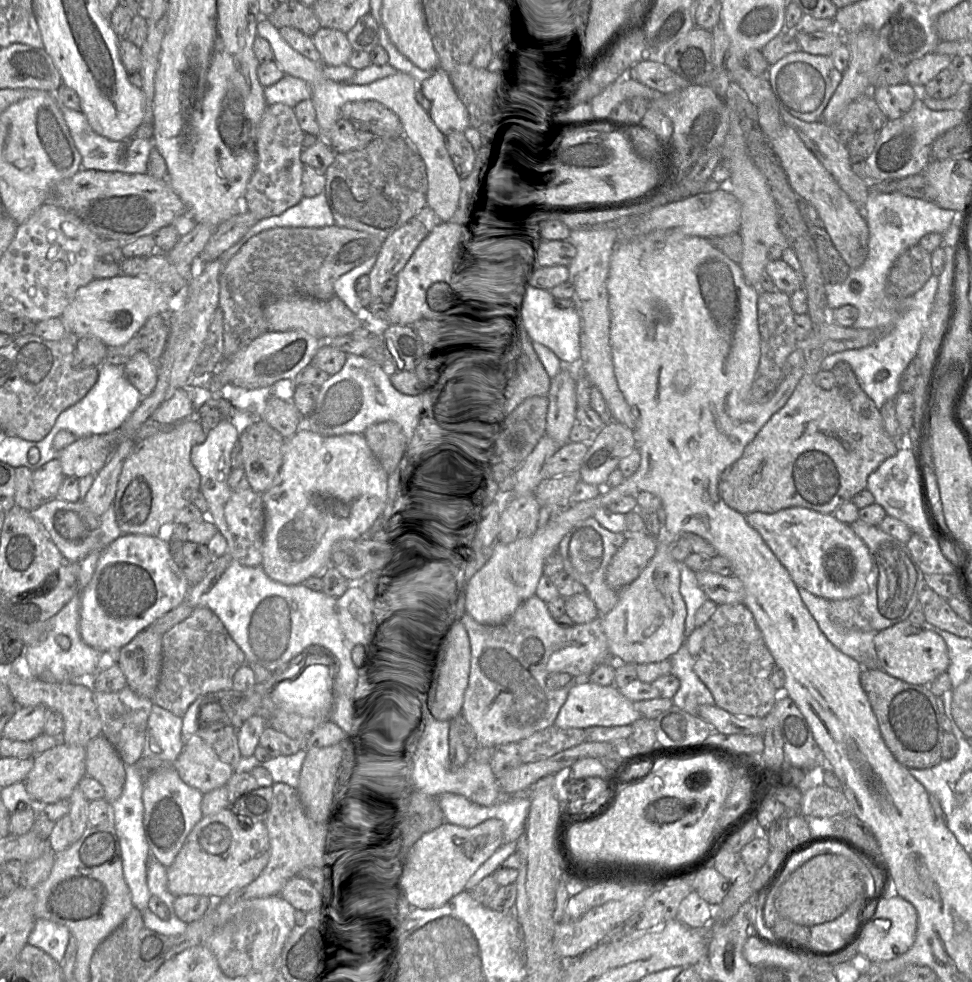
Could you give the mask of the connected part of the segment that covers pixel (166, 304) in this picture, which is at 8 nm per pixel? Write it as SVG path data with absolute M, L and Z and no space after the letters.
M118 275L112 278L93 279L80 287L73 301L64 309L60 319L67 332L78 338L94 336L108 347L121 346L138 335L147 319L155 314L168 314L175 301L152 280Z

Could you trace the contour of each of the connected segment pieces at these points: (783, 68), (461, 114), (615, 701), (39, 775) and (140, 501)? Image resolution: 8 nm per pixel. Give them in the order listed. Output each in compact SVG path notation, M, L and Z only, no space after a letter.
M797 51L785 55L767 71L767 79L778 105L793 117L807 123L819 122L823 111L842 80L830 56Z
M437 68L430 78L420 83L420 89L430 100L429 115L442 133L464 132L471 125L469 111L447 72Z
M584 678L570 689L567 699L554 721L554 725L559 728L578 729L593 726L632 726L635 721L642 717L641 713L634 708L633 703L623 696L616 686L599 686Z
M64 742L33 756L33 767L24 780L27 792L37 805L68 799L78 787L79 781L86 776L85 759L85 747L71 746Z
M197 419L176 423L162 433L138 441L119 477L114 511L123 534L165 536L176 514L193 503L201 491L201 478L192 462L192 449L209 434Z

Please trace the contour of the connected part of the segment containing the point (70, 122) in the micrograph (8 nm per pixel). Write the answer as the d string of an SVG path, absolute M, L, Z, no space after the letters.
M57 101L69 129L73 142L81 155L81 168L106 172L122 172L127 174L144 174L147 172L147 160L154 147L152 140L134 138L131 141L112 141L92 130L81 111L74 111Z

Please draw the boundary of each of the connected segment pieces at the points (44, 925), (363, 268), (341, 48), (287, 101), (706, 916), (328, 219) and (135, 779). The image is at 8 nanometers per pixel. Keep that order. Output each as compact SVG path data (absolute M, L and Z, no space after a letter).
M37 919L27 943L42 949L61 964L69 938L67 927L47 919Z
M378 254L373 255L360 266L340 276L334 284L335 295L337 295L351 309L351 311L353 311L359 317L362 317L361 310L366 309L362 309L365 307L363 306L356 291L356 281L362 275L367 275L370 273L376 263L377 258Z
M320 28L311 39L321 55L322 65L346 65L353 52L347 35L333 28Z
M284 75L275 84L265 87L263 92L268 105L282 103L293 108L299 102L311 99L312 87L300 78Z
M695 891L681 901L676 914L676 920L696 930L706 929L712 918L712 906Z
M325 191L314 197L303 197L295 206L283 213L259 220L233 247L219 259L223 263L237 254L257 234L276 227L321 228L335 225L335 219L328 205Z
M137 764L126 765L126 779L120 797L112 803L113 824L120 842L124 879L129 887L132 903L141 912L148 908L151 893L147 884L149 845L146 840L143 818L143 785L145 774Z

